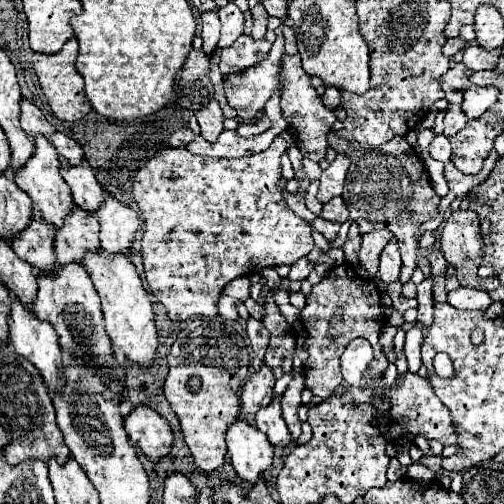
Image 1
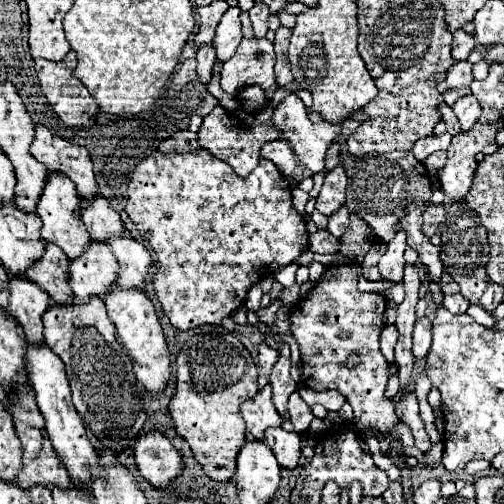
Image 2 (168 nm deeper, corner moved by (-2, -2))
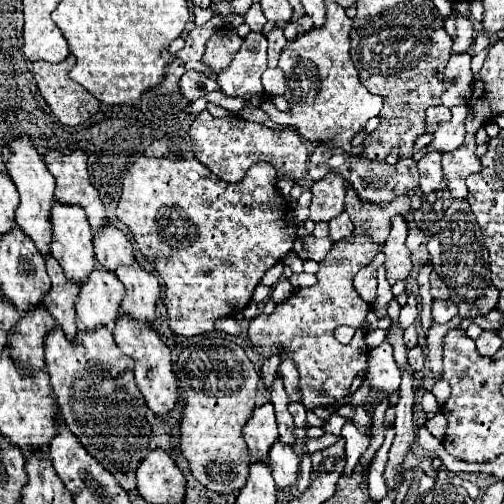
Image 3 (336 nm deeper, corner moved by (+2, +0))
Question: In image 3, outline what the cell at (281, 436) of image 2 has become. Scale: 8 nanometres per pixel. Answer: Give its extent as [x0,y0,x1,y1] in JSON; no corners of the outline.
[269,441,299,489]

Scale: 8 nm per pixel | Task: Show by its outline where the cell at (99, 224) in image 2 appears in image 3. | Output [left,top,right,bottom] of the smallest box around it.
[93,223,135,271]

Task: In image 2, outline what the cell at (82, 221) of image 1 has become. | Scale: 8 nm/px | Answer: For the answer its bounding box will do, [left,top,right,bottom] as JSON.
[69,241,119,303]

